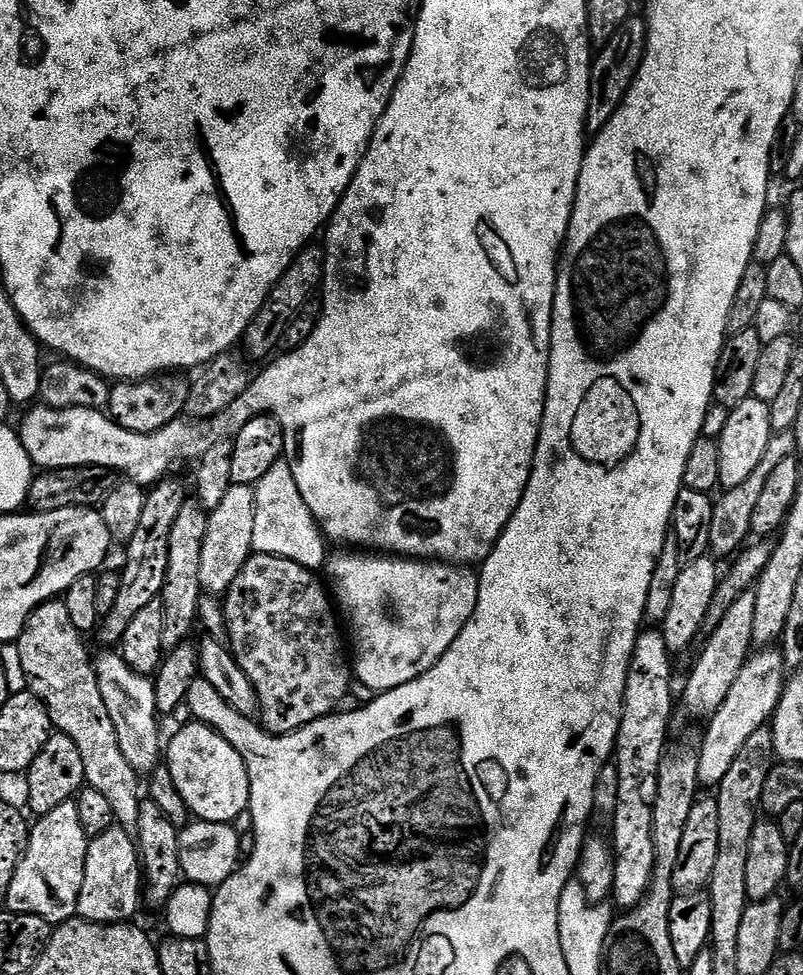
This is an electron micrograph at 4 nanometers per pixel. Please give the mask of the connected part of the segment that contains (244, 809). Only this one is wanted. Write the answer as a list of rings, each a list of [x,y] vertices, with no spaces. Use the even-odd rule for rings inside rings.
[[[188,722],[181,732],[172,736],[172,741],[166,744],[166,771],[168,777],[174,782],[178,794],[182,794],[182,802],[186,802],[189,813],[197,820],[218,822],[219,824],[232,824],[240,815],[248,812],[248,799],[250,798],[250,778],[244,765],[242,754],[228,741],[223,732],[216,732],[199,722]]]

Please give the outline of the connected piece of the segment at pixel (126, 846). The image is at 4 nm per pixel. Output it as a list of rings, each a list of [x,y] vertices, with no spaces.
[[[111,826],[106,831],[98,834],[96,837],[89,839],[88,841],[88,853],[86,854],[86,870],[82,874],[82,890],[80,891],[80,897],[78,898],[78,906],[76,907],[79,919],[89,920],[92,924],[122,924],[133,919],[132,915],[136,911],[141,911],[142,908],[142,877],[140,874],[140,853],[138,851],[138,845],[134,839],[133,833],[128,832],[124,828],[118,828],[118,826]]]

